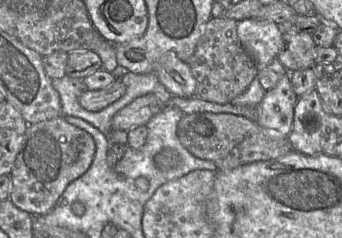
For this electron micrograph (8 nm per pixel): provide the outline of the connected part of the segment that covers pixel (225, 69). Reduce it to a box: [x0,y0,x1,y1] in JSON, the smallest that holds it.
[186,16,258,104]

